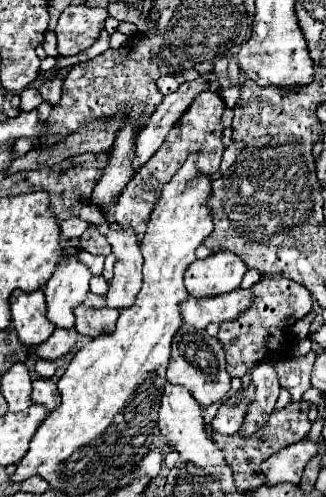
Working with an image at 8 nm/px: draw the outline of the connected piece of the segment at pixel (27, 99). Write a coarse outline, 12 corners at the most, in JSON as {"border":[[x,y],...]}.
{"border":[[26,87],[20,93],[22,109],[36,109],[42,97],[36,87]]}

